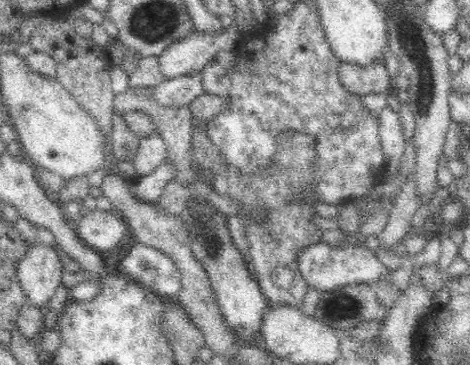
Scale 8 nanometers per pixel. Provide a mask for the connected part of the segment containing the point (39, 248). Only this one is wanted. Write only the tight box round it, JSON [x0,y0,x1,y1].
[17,242,66,308]

